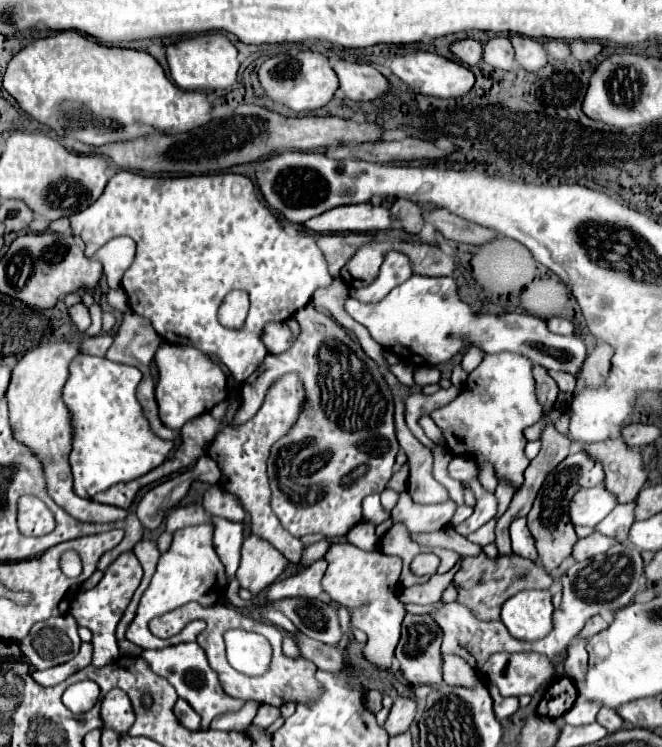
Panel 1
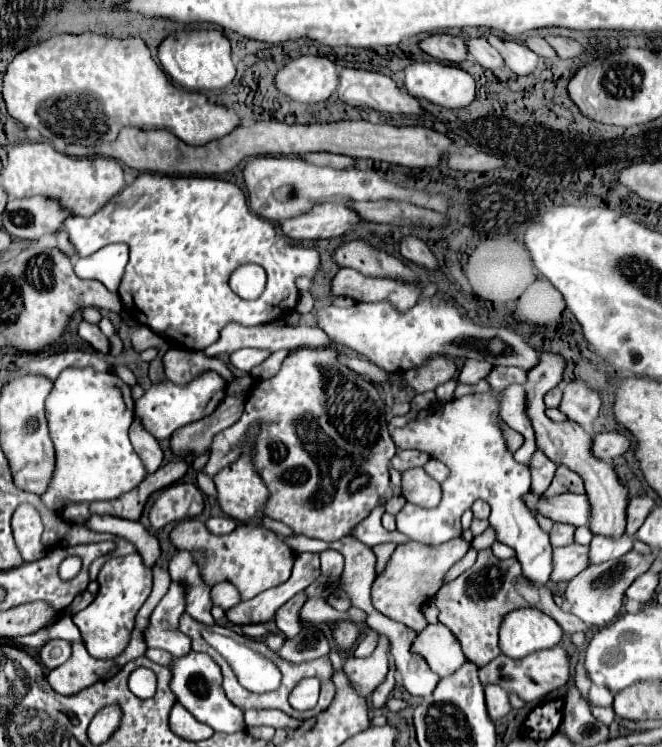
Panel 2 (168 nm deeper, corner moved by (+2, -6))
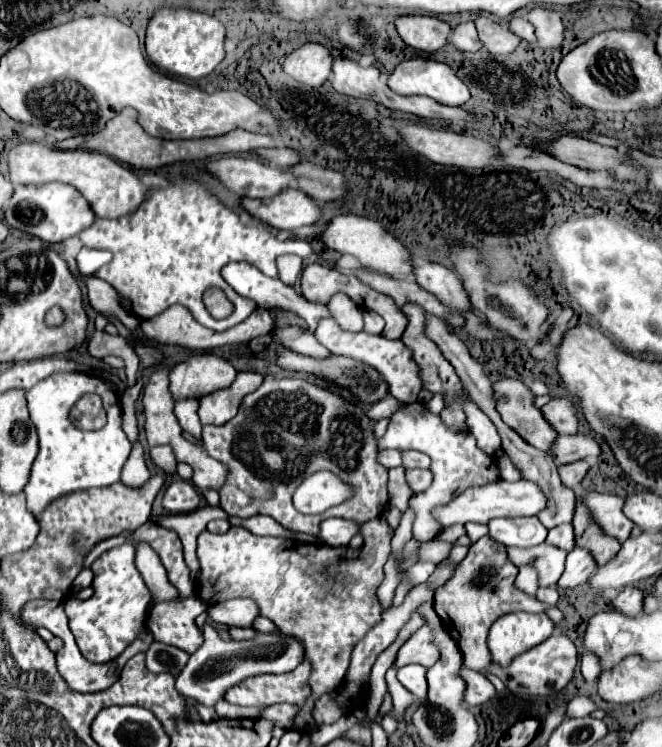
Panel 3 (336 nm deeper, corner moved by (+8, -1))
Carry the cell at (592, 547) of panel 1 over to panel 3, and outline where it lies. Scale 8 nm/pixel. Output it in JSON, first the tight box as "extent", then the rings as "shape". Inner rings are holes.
{"extent":[507,543,567,587],"shape":[[[541,543],[529,549],[519,549],[519,547],[507,547],[507,555],[511,559],[511,563],[521,565],[521,563],[535,563],[537,571],[539,571],[539,585],[541,587],[551,587],[557,585],[557,581],[561,579],[563,571],[565,571],[565,557],[567,551],[549,545],[549,543]]]}

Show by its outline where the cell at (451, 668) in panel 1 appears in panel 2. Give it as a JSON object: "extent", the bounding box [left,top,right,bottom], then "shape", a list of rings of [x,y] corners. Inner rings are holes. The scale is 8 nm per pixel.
{"extent":[411,624,467,678],"shape":[[[429,624],[421,630],[413,640],[411,652],[425,658],[429,668],[441,678],[451,676],[467,660],[457,638],[443,624]]]}

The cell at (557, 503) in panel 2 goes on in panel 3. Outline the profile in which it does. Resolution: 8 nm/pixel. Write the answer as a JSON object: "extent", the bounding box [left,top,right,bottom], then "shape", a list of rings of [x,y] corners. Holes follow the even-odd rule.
{"extent":[435,479,547,527],"shape":[[[521,479],[517,482],[499,481],[483,487],[469,487],[459,497],[455,497],[449,505],[435,509],[435,517],[439,519],[441,527],[449,527],[453,523],[487,523],[495,517],[531,517],[537,515],[547,507],[547,495],[539,489],[539,485]]]}

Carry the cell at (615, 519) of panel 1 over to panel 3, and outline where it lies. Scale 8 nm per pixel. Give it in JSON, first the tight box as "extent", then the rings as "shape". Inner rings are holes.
{"extent":[559,547,597,589],"shape":[[[575,547],[567,555],[567,567],[559,579],[559,587],[561,589],[573,589],[573,587],[583,585],[587,581],[587,577],[595,571],[595,567],[597,567],[597,563],[595,563],[593,555],[587,549]]]}

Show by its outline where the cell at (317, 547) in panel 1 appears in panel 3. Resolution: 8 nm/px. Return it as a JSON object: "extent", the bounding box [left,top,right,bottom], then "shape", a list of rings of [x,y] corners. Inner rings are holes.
{"extent":[207,599,259,627],"shape":[[[229,599],[209,605],[207,613],[215,623],[229,627],[251,627],[259,615],[259,607],[253,599]]]}

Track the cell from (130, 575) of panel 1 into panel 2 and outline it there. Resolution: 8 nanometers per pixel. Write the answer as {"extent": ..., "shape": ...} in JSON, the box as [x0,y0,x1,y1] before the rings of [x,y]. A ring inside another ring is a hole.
{"extent":[71,554,153,660],"shape":[[[129,554],[129,556],[107,560],[99,570],[97,582],[99,582],[99,592],[95,600],[85,610],[73,614],[71,620],[79,628],[87,652],[93,658],[109,660],[109,658],[117,658],[127,648],[131,640],[131,628],[135,626],[135,616],[143,606],[143,602],[147,600],[147,596],[151,594],[153,576],[151,570],[143,566],[139,554]]]}

